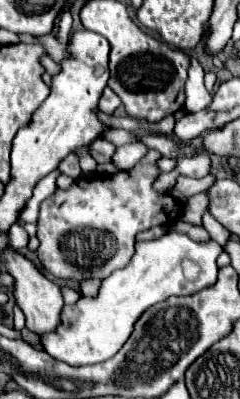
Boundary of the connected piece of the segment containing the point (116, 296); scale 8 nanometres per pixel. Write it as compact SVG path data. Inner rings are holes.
M167 232L165 236L151 242L137 242L131 262L123 270L115 270L107 280L103 280L99 296L81 296L77 304L63 308L63 320L57 332L41 336L45 352L71 366L99 364L113 358L133 332L137 318L147 308L167 300L169 296L195 294L201 288L213 284L213 280L217 280L217 256L221 252L223 248L213 238L197 242L179 232ZM183 258L199 262L201 276L195 282L189 282L183 276Z

